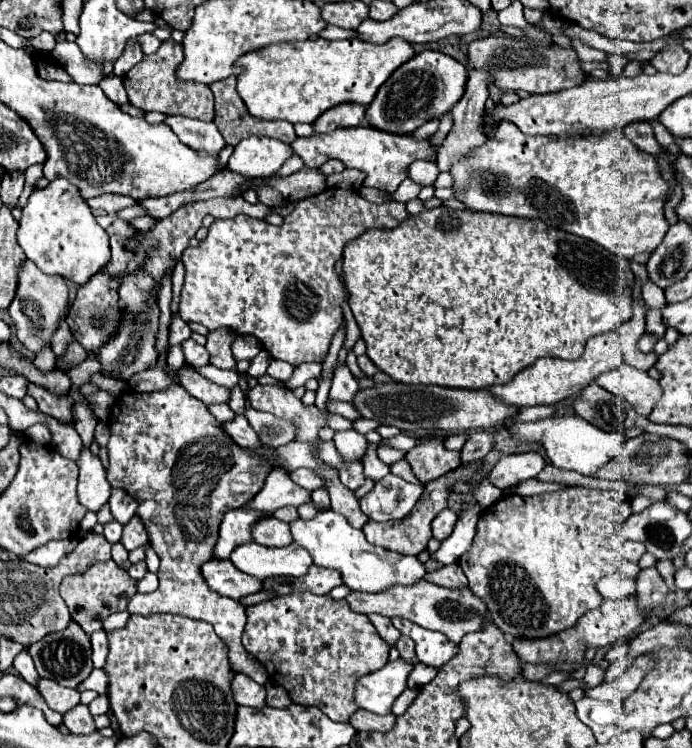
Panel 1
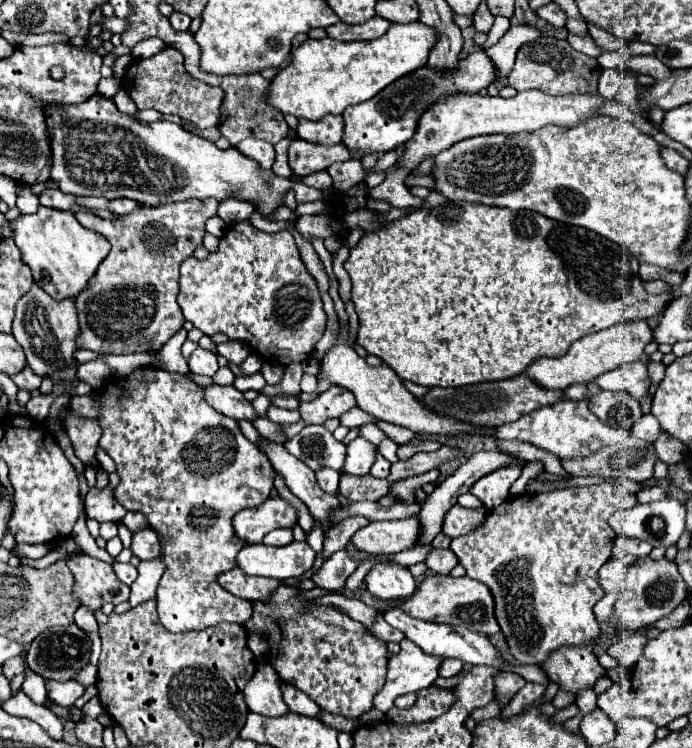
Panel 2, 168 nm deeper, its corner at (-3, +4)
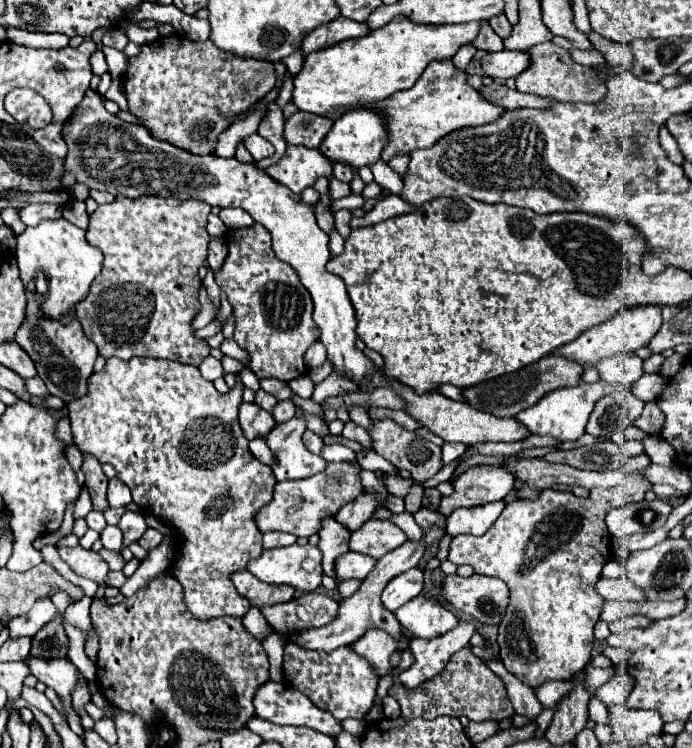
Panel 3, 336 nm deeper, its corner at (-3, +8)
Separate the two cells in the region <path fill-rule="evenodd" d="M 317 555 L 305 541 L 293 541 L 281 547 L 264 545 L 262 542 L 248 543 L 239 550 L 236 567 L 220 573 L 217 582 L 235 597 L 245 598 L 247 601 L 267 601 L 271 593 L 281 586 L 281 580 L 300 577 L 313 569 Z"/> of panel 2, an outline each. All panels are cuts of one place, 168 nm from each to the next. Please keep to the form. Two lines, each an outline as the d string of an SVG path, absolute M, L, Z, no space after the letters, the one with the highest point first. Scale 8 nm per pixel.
M293 541L281 547L248 543L239 550L236 566L245 575L281 581L300 577L313 569L317 555L305 541Z
M237 566L220 573L217 576L217 582L235 597L245 598L247 601L267 601L271 593L282 584L277 579L245 575Z

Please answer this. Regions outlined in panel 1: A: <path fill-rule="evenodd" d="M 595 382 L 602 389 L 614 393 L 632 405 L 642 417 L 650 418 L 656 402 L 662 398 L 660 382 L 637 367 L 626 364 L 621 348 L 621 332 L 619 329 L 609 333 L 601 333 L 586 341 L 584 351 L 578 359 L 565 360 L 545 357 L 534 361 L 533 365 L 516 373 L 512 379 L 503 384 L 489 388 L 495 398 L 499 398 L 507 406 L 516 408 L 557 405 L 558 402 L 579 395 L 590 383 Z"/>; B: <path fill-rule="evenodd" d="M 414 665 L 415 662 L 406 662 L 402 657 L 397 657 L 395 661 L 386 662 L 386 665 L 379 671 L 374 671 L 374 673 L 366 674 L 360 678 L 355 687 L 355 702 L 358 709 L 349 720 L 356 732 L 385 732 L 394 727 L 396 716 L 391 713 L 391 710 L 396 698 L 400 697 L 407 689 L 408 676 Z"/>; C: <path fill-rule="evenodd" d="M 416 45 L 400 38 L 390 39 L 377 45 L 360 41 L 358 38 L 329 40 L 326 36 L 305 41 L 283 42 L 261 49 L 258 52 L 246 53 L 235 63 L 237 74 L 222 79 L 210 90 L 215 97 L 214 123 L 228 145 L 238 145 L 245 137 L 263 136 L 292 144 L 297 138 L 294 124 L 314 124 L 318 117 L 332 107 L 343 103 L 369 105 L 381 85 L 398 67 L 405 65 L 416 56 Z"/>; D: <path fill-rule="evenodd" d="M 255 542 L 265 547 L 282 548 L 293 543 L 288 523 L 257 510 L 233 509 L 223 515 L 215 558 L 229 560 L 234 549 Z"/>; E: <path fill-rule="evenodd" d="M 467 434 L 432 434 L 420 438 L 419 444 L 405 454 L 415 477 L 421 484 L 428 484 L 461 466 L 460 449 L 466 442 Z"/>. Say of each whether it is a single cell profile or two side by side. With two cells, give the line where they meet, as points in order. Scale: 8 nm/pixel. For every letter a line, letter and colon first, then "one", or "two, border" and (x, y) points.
A: two, border (625, 362), (616, 368), (602, 372), (595, 381)
B: two, border (358, 708), (361, 707), (381, 715), (390, 713)
C: two, border (236, 75), (237, 92), (250, 113), (259, 118), (280, 119), (293, 124)
D: two, border (268, 515), (261, 517), (250, 528), (253, 541)
E: two, border (444, 435), (444, 445), (450, 450), (458, 451)

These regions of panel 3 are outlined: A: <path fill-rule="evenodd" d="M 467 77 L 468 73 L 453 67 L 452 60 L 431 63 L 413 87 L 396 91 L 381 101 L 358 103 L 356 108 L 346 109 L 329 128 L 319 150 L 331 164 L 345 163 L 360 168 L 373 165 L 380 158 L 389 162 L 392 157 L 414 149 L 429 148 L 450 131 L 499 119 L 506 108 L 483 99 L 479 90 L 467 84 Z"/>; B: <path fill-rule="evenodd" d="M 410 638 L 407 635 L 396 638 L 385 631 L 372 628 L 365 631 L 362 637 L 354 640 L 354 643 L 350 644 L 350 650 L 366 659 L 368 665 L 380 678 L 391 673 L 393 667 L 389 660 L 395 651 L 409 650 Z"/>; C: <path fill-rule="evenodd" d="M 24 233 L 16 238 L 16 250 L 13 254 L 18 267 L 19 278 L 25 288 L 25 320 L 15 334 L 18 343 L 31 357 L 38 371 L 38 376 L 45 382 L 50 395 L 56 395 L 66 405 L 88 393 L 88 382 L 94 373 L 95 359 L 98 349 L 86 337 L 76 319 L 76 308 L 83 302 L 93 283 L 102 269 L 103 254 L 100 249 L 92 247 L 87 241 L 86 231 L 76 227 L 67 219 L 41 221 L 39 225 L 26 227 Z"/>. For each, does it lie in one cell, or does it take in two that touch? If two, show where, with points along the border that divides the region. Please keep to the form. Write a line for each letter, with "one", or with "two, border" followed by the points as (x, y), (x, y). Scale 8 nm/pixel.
A: two, border (356, 108), (371, 109), (381, 116), (386, 135), (385, 143), (380, 153), (381, 157)
B: one
C: two, border (75, 318), (66, 324), (43, 317), (28, 317), (25, 320)

